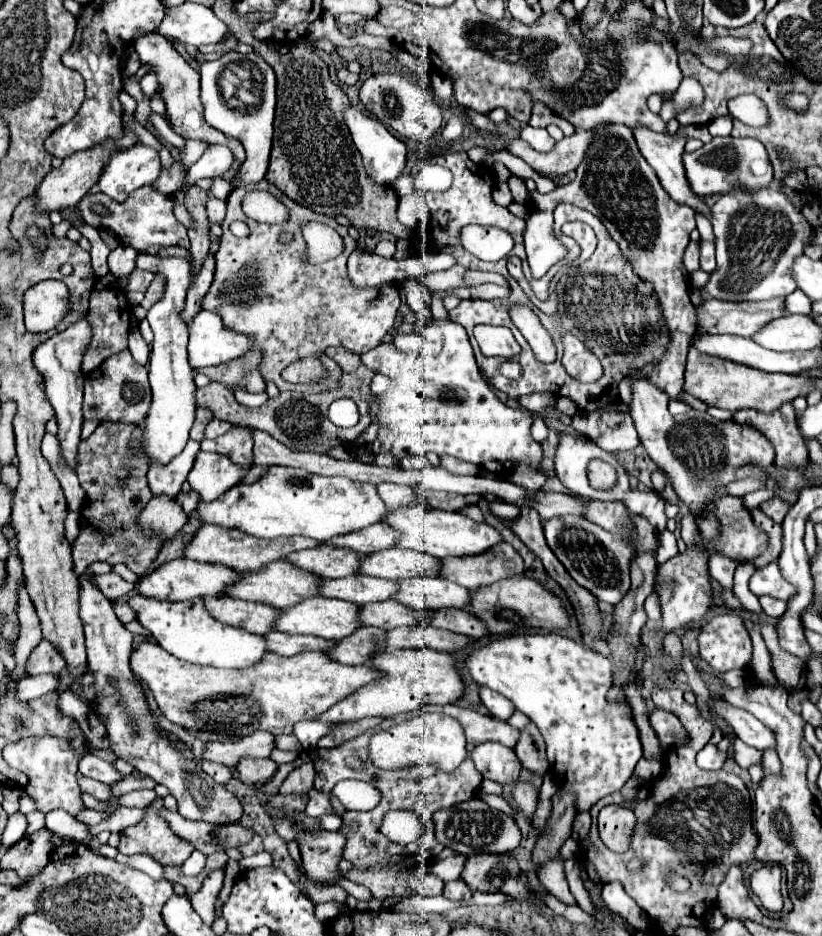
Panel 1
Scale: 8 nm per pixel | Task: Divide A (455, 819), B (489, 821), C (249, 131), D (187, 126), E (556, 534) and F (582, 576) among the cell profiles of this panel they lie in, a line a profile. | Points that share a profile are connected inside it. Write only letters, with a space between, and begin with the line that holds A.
A B
C
D
E F

